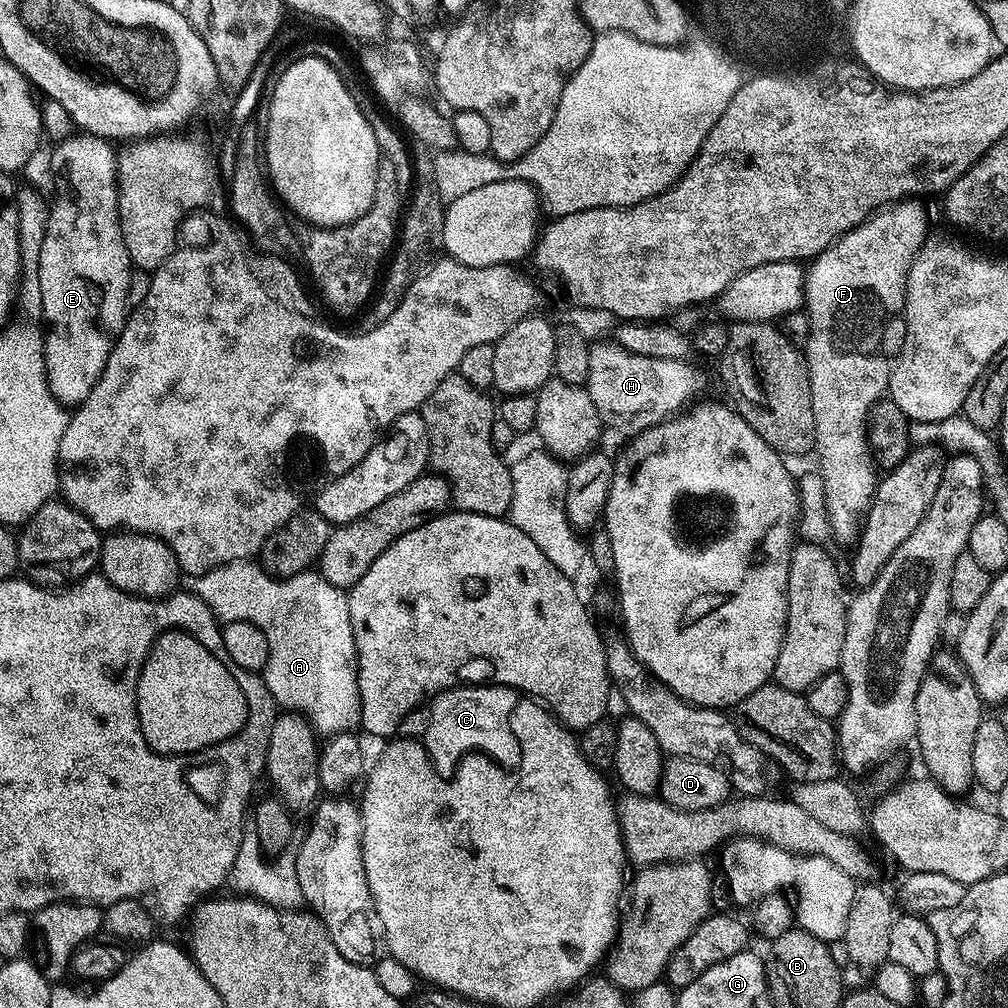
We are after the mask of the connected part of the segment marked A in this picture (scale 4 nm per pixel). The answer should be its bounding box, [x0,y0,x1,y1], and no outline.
[183,559,360,738]

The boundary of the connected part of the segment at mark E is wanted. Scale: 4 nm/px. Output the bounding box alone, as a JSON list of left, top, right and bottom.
[38,134,133,406]

